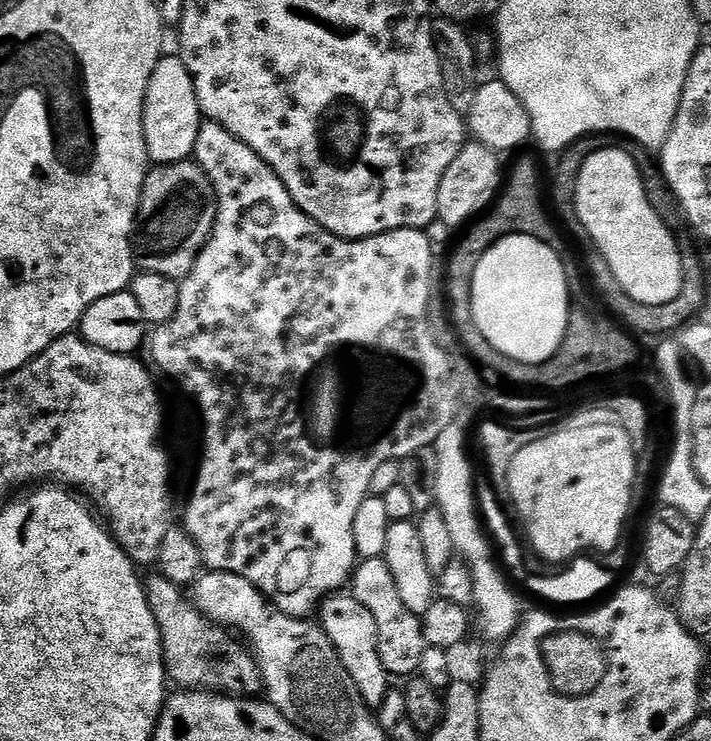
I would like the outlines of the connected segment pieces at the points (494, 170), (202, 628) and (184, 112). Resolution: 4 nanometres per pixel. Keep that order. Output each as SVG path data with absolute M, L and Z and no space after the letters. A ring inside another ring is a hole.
M465 143L458 158L454 158L446 174L442 174L442 180L438 186L436 215L441 225L449 224L452 228L458 227L459 224L467 225L492 207L493 199L502 184L500 160L501 157L485 144Z
M153 574L144 580L146 598L150 602L150 610L160 627L162 650L164 651L164 670L169 681L176 683L180 690L199 690L201 692L215 692L222 696L237 698L256 698L261 695L264 679L252 649L235 631L229 630L222 624L216 624L210 618L203 616L193 606L191 599L182 593L181 585L170 582L159 574Z
M165 55L158 66L154 66L154 74L150 74L150 86L146 86L144 95L142 126L149 161L156 166L187 161L195 153L201 123L202 113L190 70L186 70L179 55Z

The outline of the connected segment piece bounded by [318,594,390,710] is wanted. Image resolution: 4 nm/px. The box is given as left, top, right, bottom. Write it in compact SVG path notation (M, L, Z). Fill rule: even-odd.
M333 594L320 605L318 620L324 633L330 638L338 658L342 658L342 666L350 670L350 678L354 678L368 707L379 709L390 689L390 677L378 654L378 626L374 626L370 610L366 610L366 606L362 606L362 602L358 602L350 594Z

